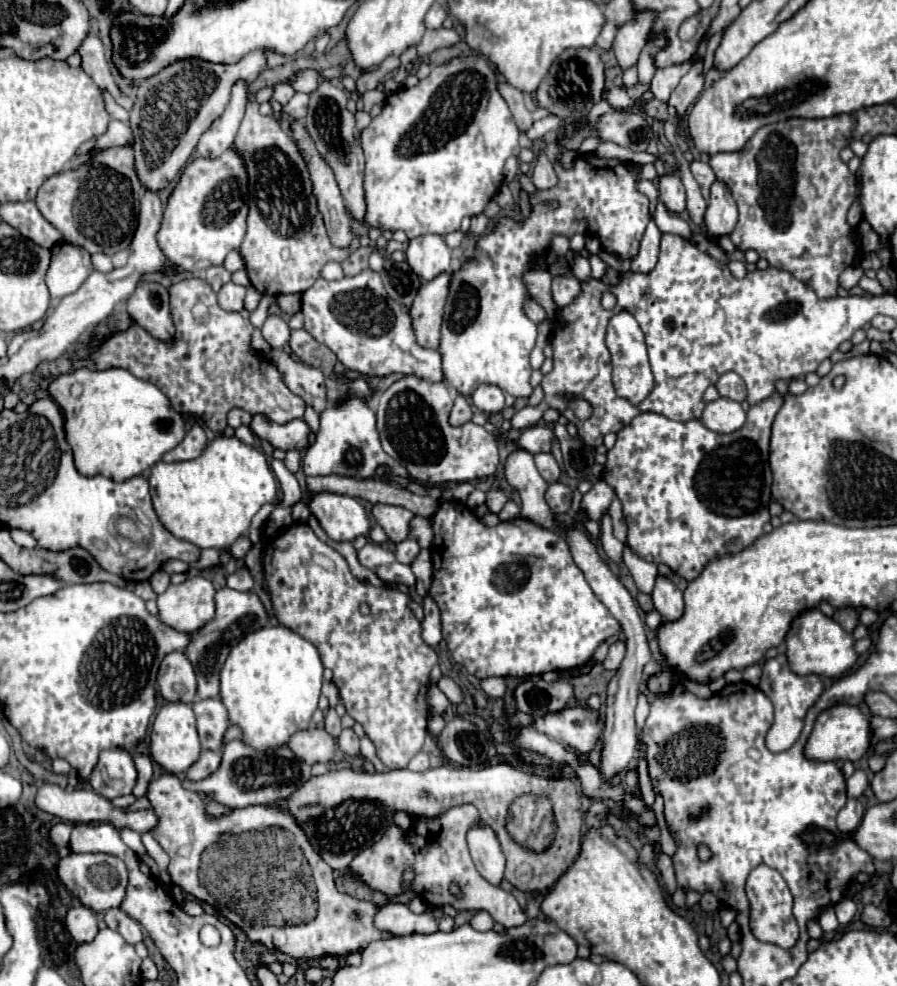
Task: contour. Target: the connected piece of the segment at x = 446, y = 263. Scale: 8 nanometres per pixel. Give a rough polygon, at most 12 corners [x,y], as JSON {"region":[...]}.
{"region":[[425,234],[407,246],[407,264],[421,280],[451,268],[443,236]]}

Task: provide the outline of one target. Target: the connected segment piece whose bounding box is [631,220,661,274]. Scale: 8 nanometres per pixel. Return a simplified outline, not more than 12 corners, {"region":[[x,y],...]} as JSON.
{"region":[[647,225],[633,272],[651,272],[659,256],[661,232]]}

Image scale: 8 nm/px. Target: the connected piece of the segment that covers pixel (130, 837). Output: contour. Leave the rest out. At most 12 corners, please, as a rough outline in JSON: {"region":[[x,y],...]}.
{"region":[[125,828],[121,838],[133,852],[147,854],[141,834]]}

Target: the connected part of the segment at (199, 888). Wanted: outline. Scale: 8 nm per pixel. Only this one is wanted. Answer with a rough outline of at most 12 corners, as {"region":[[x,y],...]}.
{"region":[[147,798],[169,874],[253,942],[347,956],[391,932],[293,816]]}

